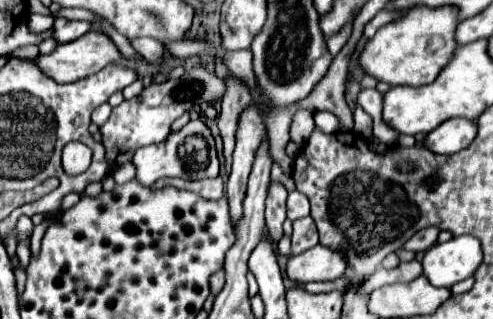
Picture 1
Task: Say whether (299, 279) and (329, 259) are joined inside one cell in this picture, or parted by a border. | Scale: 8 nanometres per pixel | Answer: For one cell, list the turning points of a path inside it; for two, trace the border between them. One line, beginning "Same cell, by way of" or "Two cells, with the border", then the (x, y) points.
Same cell, by way of (314, 269)

